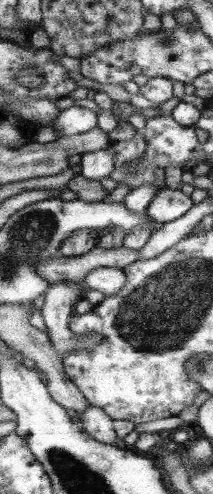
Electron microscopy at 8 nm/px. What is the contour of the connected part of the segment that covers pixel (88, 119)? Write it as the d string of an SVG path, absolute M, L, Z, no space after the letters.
M81 106L60 110L52 122L59 138L80 135L97 126L97 113Z

